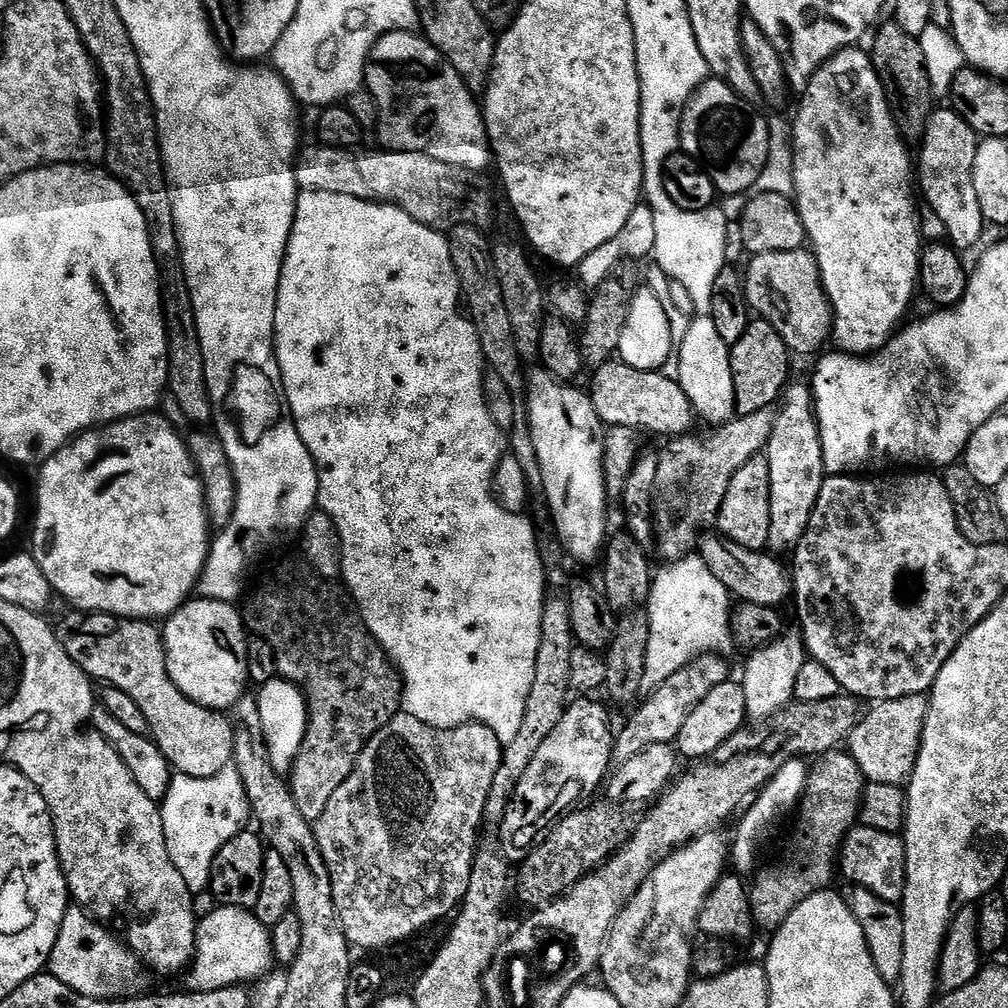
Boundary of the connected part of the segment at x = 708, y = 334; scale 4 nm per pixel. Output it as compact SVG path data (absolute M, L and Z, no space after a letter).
M700 314L683 329L684 337L678 340L678 356L675 379L686 398L692 403L693 413L704 420L709 420L712 426L719 426L733 419L736 412L734 398L734 378L730 366L730 346L718 334L718 326L714 326L711 315Z

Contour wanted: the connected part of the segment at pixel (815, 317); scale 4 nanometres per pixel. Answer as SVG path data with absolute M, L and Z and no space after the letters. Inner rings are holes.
M808 250L794 252L767 252L758 254L749 259L746 271L754 280L766 280L758 282L758 286L776 286L784 294L780 296L784 302L784 314L790 314L790 320L784 322L777 334L784 339L784 345L793 353L816 352L819 353L824 343L829 343L834 332L834 317L832 304L824 292L824 283L820 280L820 268L816 264L816 257Z

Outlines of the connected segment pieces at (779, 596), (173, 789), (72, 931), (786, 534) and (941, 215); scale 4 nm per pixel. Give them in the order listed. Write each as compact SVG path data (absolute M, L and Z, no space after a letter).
M716 536L706 537L698 547L698 553L712 571L714 578L718 578L735 599L760 607L776 608L782 600L791 597L789 573L786 568L784 572L778 561L771 560L768 556L760 556L764 554L751 548L743 548L733 540Z
M225 765L218 774L212 775L210 778L201 779L198 777L190 777L188 775L175 773L168 787L167 794L160 802L160 817L163 820L163 833L166 834L166 844L170 858L174 862L182 874L182 878L186 879L188 888L196 892L211 885L213 860L217 856L218 850L222 848L238 833L247 827L247 820L251 817L251 808L249 798L243 786L241 776L235 765Z
M74 904L68 908L63 916L58 940L51 951L49 973L80 996L92 999L101 999L104 995L116 998L129 995L130 990L140 992L149 989L146 987L153 984L155 977L150 974L135 976L138 972L136 952L123 939L118 940L98 923L79 905Z
M789 383L782 393L784 405L776 416L776 421L771 421L770 431L766 436L766 451L768 450L768 489L770 490L770 518L772 526L770 536L773 541L780 544L799 545L800 539L808 530L808 520L812 517L812 510L816 507L816 499L820 488L826 479L824 455L820 445L820 427L816 424L816 414L812 403L812 389L807 383Z
M945 106L929 115L922 135L924 145L920 148L920 160L918 156L919 191L920 188L924 191L925 202L932 207L933 214L948 231L947 239L951 247L963 250L979 245L982 238L976 235L976 228L984 232L986 223L983 216L976 216L979 202L972 181L978 134L955 110Z

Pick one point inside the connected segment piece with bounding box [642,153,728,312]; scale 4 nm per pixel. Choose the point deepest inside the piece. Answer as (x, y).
(689, 246)

